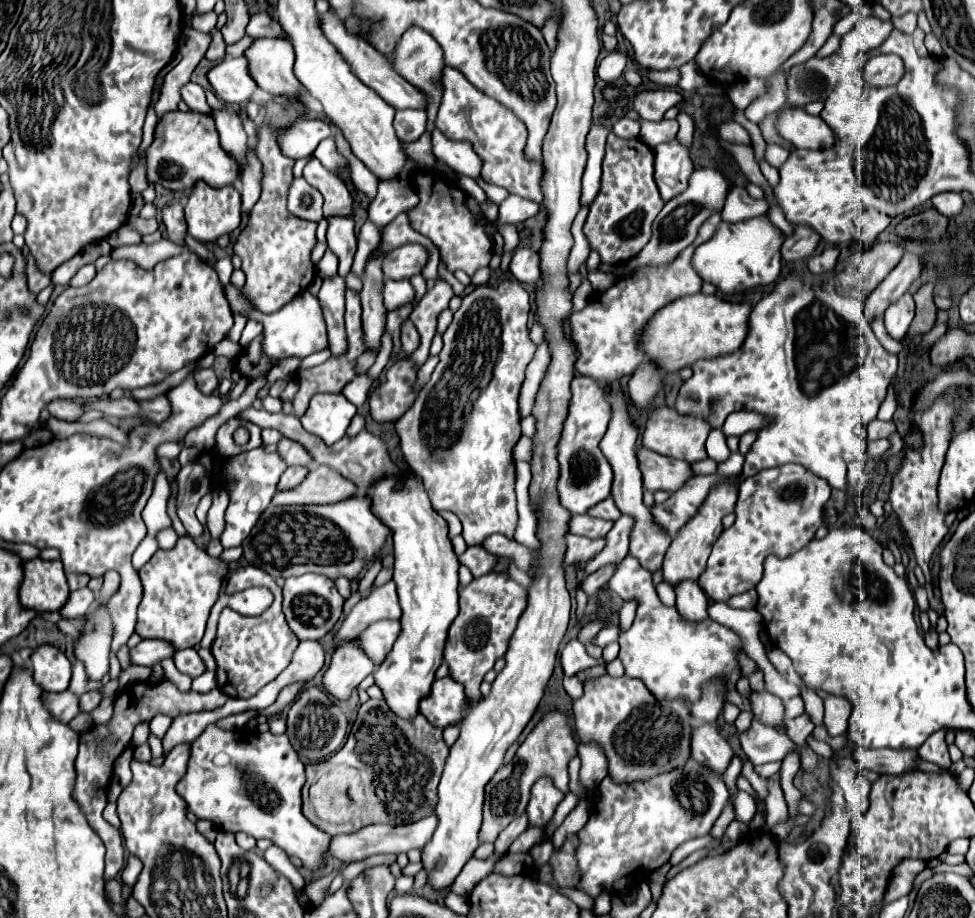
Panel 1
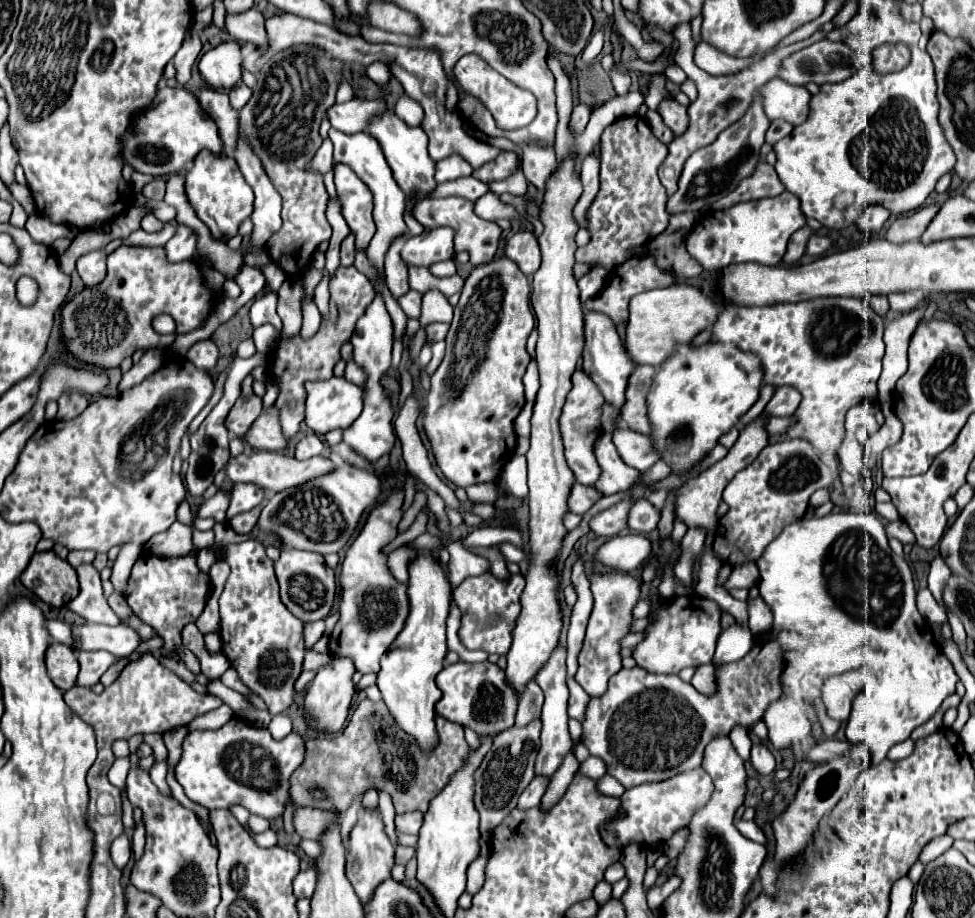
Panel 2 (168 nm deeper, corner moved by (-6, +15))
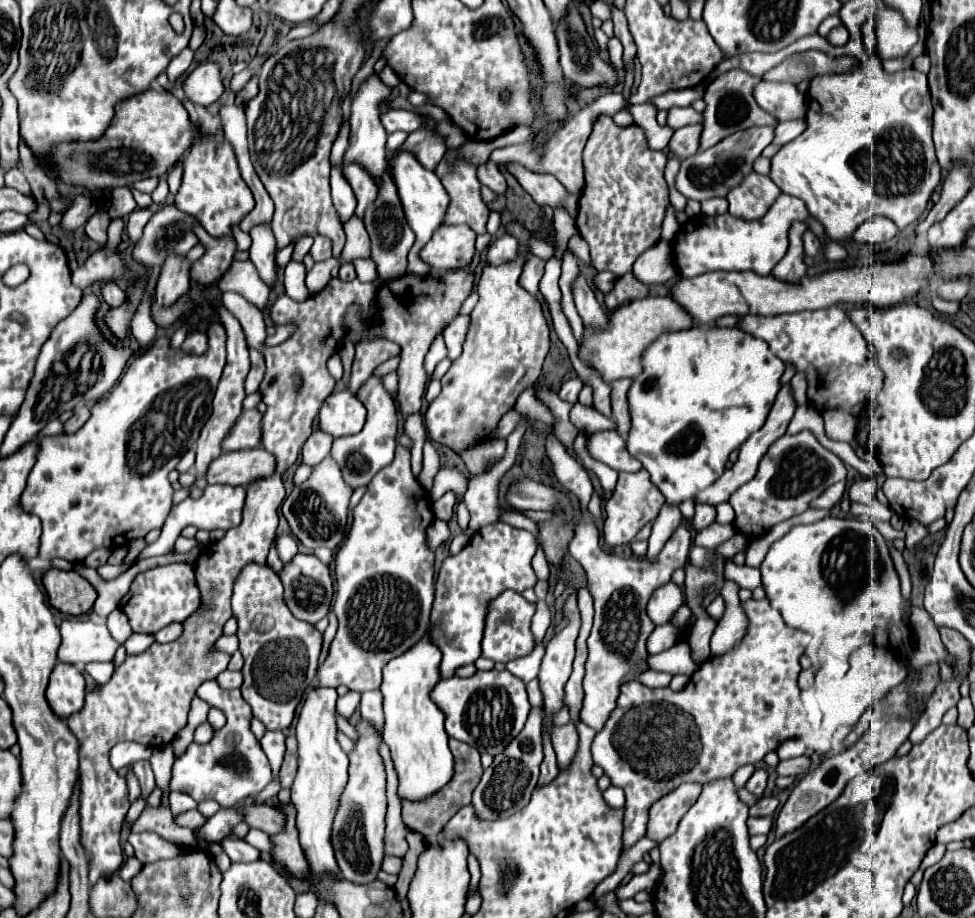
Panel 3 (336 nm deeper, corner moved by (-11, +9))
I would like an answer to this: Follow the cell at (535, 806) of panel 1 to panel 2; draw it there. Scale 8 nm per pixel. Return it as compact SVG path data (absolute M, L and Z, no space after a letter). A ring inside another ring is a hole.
M556 646L546 664L538 670L538 676L534 678L538 686L544 692L544 706L542 706L542 736L540 736L540 752L536 758L536 774L552 776L554 770L562 764L562 756L570 750L572 738L568 732L568 714L566 714L566 702L568 702L568 686L566 686L566 648Z

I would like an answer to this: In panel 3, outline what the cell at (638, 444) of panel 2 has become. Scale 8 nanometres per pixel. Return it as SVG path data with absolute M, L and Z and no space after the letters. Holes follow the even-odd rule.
M615 430L597 432L589 436L587 448L595 460L611 466L617 472L639 472L641 470L641 462L629 454L627 442Z

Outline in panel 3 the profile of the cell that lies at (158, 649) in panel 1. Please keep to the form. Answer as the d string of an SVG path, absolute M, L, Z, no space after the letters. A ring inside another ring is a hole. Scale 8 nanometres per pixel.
M63 620L59 630L63 642L57 658L77 668L89 662L111 662L115 650L121 646L111 636L107 624L99 620Z

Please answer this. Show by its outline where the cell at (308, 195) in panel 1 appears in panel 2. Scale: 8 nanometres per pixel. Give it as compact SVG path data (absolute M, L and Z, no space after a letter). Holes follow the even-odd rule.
M324 138L320 150L316 152L314 160L310 162L310 168L314 168L316 172L326 174L332 168L332 164L334 164L334 160L332 160L332 140L330 138Z

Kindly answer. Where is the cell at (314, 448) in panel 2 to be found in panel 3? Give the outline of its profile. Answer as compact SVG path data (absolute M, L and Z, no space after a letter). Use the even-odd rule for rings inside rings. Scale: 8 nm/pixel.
M321 430L313 432L313 434L309 436L309 440L305 442L303 452L301 452L303 464L317 466L323 458L329 456L331 446L333 446L333 436L331 436L331 434L325 434L325 432L321 432Z

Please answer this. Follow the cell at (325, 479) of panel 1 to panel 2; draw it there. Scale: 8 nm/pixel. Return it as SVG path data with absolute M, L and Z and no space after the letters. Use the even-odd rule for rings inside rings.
M254 450L254 452L242 452L240 456L234 456L226 462L226 478L232 484L238 482L252 482L260 486L266 492L282 492L286 488L294 488L306 480L312 480L314 476L322 476L334 468L332 460L326 460L322 456L310 458L310 460L296 460L294 456L286 456L282 452L268 452L268 450Z

